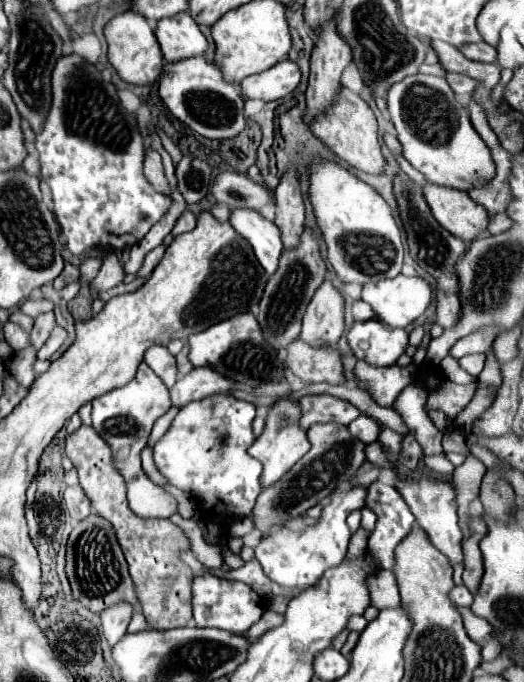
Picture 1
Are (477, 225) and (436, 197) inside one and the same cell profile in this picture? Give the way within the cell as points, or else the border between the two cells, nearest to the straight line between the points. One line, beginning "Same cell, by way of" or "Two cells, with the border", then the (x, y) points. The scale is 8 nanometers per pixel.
Same cell, by way of (472, 219), (442, 213)

